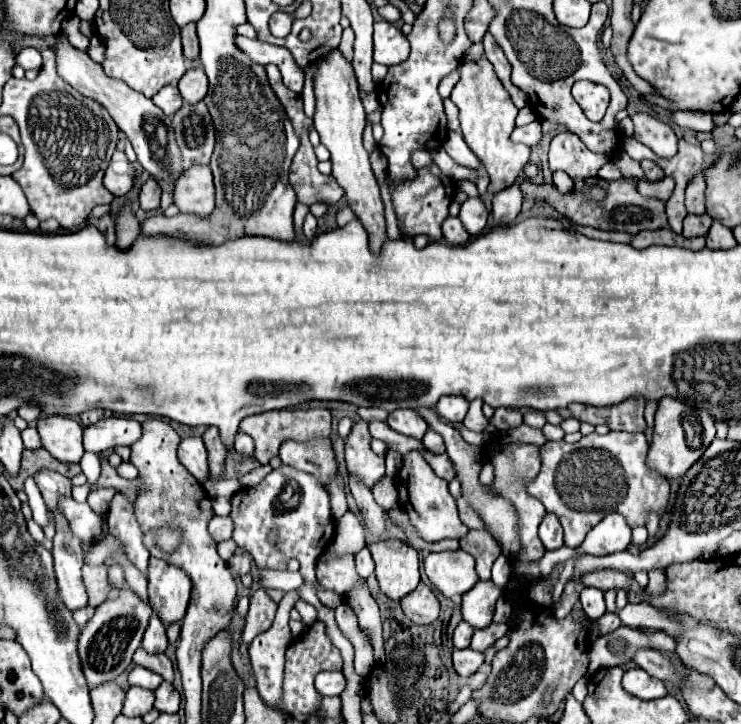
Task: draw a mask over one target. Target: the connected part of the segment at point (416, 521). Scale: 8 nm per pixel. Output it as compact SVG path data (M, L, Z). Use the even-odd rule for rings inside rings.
M408 452L402 456L400 472L396 474L396 486L398 486L398 506L410 516L410 522L418 528L420 536L426 542L438 542L444 538L462 538L466 536L468 528L460 522L456 502L452 494L448 492L448 482L438 478L430 464L424 460L422 452Z

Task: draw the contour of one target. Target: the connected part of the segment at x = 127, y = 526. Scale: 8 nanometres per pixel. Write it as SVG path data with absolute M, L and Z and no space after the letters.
M116 494L110 502L106 522L108 522L110 534L122 540L128 560L140 572L146 572L150 554L142 544L142 530L140 530L140 524L136 520L136 516L134 516L134 504L128 502L122 494Z

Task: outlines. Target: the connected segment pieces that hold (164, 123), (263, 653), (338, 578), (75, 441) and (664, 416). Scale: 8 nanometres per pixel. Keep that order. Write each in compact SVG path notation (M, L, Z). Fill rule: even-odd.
M56 36L56 68L58 68L58 76L62 76L62 80L66 84L70 84L74 90L78 90L82 96L88 96L92 100L96 100L100 106L104 106L108 110L108 114L116 120L116 126L128 136L128 140L134 146L134 152L138 156L138 162L142 164L142 168L158 182L176 182L184 168L182 168L182 156L180 156L180 148L176 144L174 132L172 132L172 120L170 116L166 116L150 98L146 98L144 94L138 94L136 90L128 88L128 84L106 76L102 64L94 62L86 52L74 48L66 36Z
M286 592L284 598L280 600L278 604L278 612L276 612L276 618L274 618L274 624L258 634L252 644L250 644L250 658L252 658L252 668L254 668L254 676L256 676L256 688L260 692L260 696L264 698L266 704L274 706L274 708L280 708L280 700L282 700L282 674L284 674L284 652L286 648L290 646L292 642L292 634L290 634L290 626L288 626L288 620L290 620L290 610L294 608L296 600L300 600L298 592Z
M322 556L322 560L316 566L316 576L318 584L324 590L332 590L338 594L344 594L362 580L354 568L354 556Z
M44 416L38 420L38 434L42 448L46 448L56 460L80 462L84 456L82 448L82 426L68 416Z
M662 398L658 402L658 412L656 412L656 422L654 422L654 434L652 434L652 442L650 442L646 464L648 464L650 470L654 470L656 474L664 476L666 480L682 478L684 472L688 472L688 468L696 460L700 460L700 456L708 448L708 442L712 442L714 436L716 436L714 420L710 418L710 414L706 410L696 410L696 408L684 406L680 400L674 400L674 398ZM686 420L694 426L696 436L700 436L698 444L688 442L686 428L684 428Z

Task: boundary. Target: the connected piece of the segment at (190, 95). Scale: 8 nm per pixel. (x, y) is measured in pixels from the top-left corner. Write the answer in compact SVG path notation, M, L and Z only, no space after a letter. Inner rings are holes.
M202 68L188 70L178 82L178 90L180 90L180 96L184 98L184 102L188 102L188 104L198 104L200 100L204 100L206 92L208 92L208 78L206 78L204 70Z

